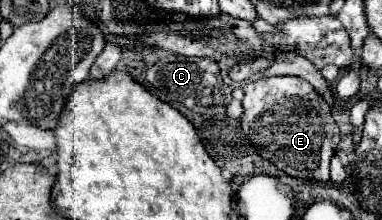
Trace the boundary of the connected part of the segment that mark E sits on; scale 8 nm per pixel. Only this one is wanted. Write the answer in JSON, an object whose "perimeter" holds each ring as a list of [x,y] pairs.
{"perimeter":[[[271,76],[259,78],[243,88],[243,108],[245,114],[241,118],[241,128],[249,136],[251,144],[259,150],[259,154],[271,160],[275,166],[281,166],[289,176],[313,178],[313,180],[329,180],[329,160],[339,144],[339,128],[331,116],[331,106],[327,100],[303,78],[297,76]]]}

